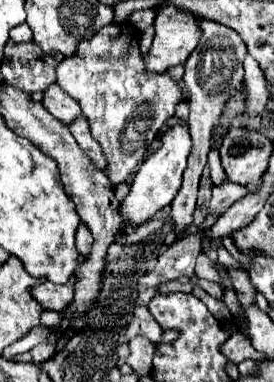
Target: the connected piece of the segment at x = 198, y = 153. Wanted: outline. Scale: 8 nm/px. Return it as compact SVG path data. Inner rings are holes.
M202 19L200 27L202 27L202 39L200 39L198 47L190 53L190 59L184 63L186 73L182 77L184 85L188 89L188 101L190 101L188 123L190 123L190 135L192 135L194 145L192 145L192 153L188 157L188 167L184 171L182 187L172 201L170 217L174 221L174 233L178 239L186 237L186 229L192 225L198 181L202 177L202 169L206 167L208 151L212 147L212 131L224 111L228 97L236 91L236 87L240 87L240 81L244 79L242 61L246 55L246 47L244 47L244 41L240 39L240 35L236 35L236 31L232 31L230 27L224 27L224 25L220 25L216 21L208 21L208 19Z

